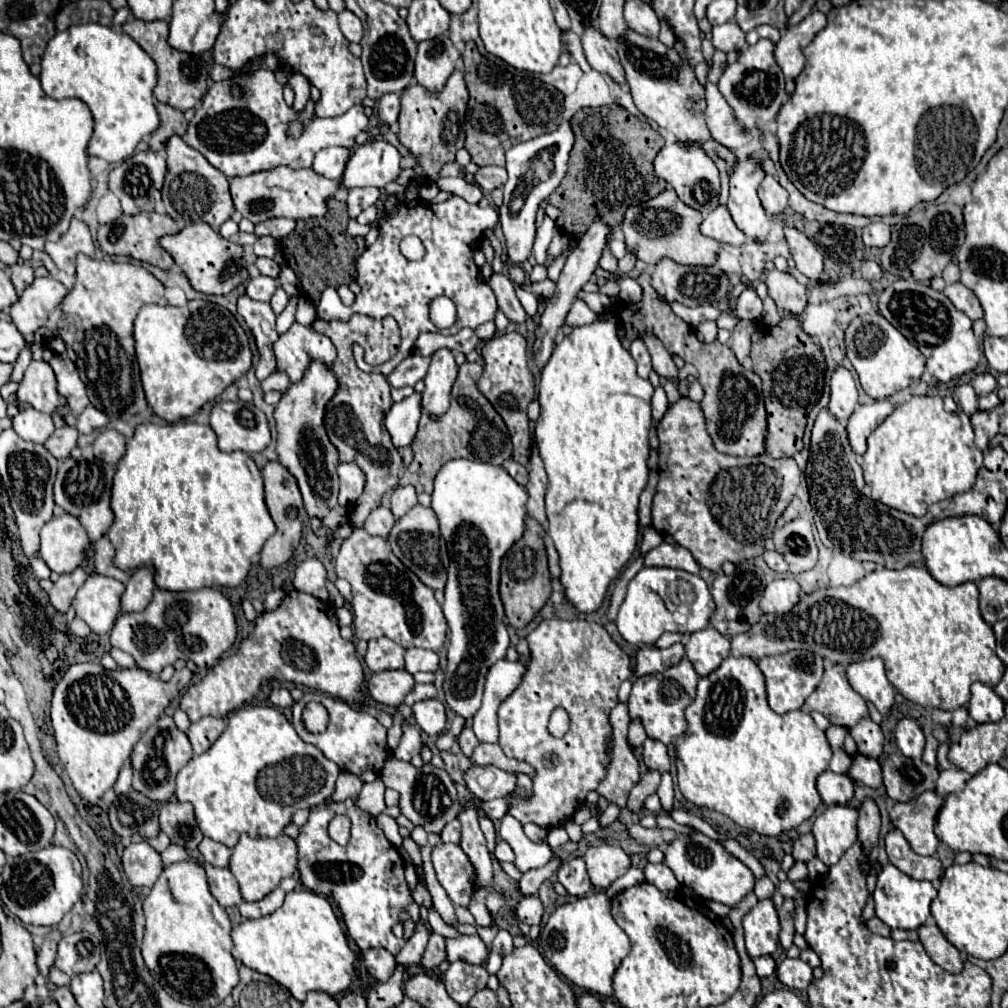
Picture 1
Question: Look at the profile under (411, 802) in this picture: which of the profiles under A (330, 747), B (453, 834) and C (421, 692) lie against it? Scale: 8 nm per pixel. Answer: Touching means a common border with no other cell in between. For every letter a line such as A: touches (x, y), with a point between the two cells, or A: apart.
A: touches (384, 763)
B: touches (447, 824)
C: apart

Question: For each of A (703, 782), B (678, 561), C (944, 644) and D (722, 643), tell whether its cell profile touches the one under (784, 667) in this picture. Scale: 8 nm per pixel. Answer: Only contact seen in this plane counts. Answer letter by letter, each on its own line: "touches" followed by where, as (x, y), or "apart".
A: touches (766, 695)
B: apart
C: touches (793, 650)
D: apart

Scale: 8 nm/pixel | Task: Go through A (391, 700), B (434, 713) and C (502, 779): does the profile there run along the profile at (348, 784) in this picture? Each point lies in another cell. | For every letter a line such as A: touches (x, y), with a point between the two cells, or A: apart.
A: apart
B: apart
C: apart

